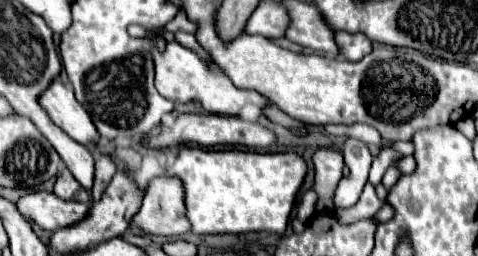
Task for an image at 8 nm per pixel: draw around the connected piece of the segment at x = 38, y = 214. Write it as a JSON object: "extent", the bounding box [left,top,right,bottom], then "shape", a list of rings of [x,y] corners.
{"extent":[16,190,90,232],"shape":[[[46,190],[32,191],[32,194],[20,196],[16,206],[22,216],[26,216],[26,220],[50,232],[76,224],[78,220],[82,220],[82,216],[86,216],[90,208],[84,202],[68,202]]]}

